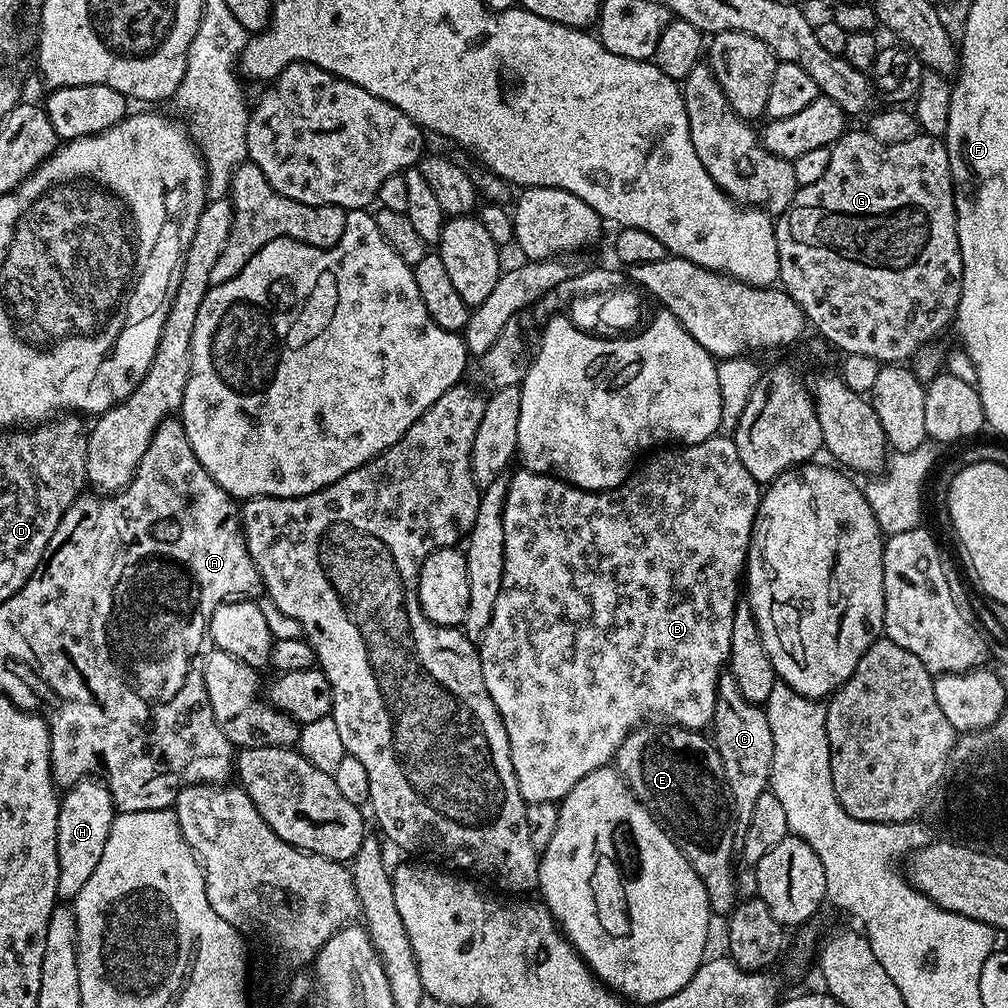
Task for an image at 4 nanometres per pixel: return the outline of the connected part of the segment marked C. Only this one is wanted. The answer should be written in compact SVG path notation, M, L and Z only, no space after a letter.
M730 674L721 675L717 688L715 728L714 743L727 769L726 783L734 801L734 816L737 821L746 822L754 814L758 794L765 792L770 784L774 734L770 734L767 711L761 705L745 700L738 690L736 679Z

